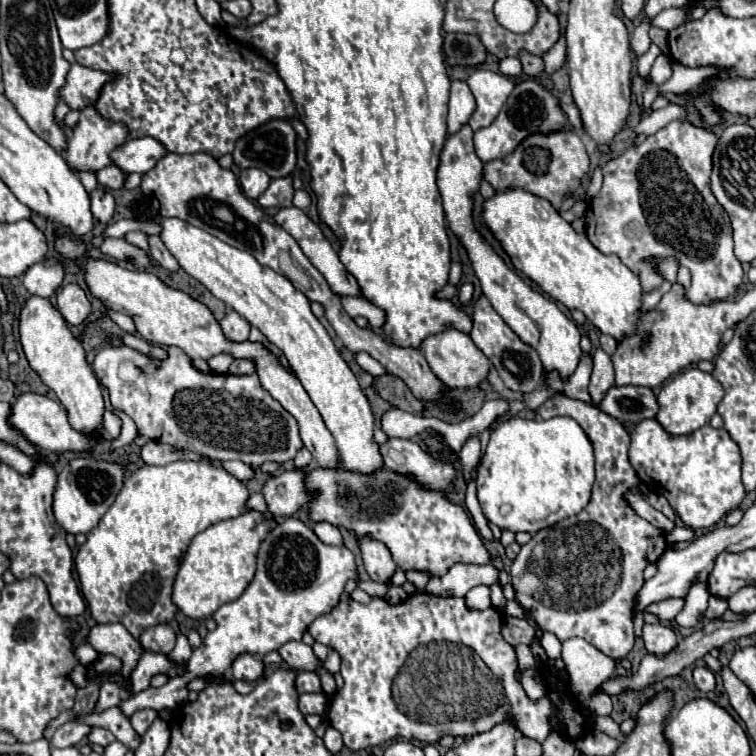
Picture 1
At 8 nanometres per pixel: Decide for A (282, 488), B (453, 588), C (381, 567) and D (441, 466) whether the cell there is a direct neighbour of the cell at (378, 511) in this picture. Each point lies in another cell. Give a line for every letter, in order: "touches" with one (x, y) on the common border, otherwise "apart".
A: touches (306, 489)
B: touches (455, 564)
C: touches (386, 548)
D: touches (414, 478)

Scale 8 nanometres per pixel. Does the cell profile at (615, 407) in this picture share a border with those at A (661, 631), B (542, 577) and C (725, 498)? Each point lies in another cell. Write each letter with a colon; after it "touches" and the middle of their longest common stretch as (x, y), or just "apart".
A: apart
B: touches (610, 415)
C: touches (643, 420)

